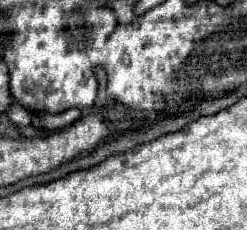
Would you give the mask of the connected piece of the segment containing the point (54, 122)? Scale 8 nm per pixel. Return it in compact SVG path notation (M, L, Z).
M66 110L62 114L54 114L54 116L34 116L32 126L42 126L50 132L60 132L60 130L64 130L66 126L74 124L80 118L82 118L80 110Z

